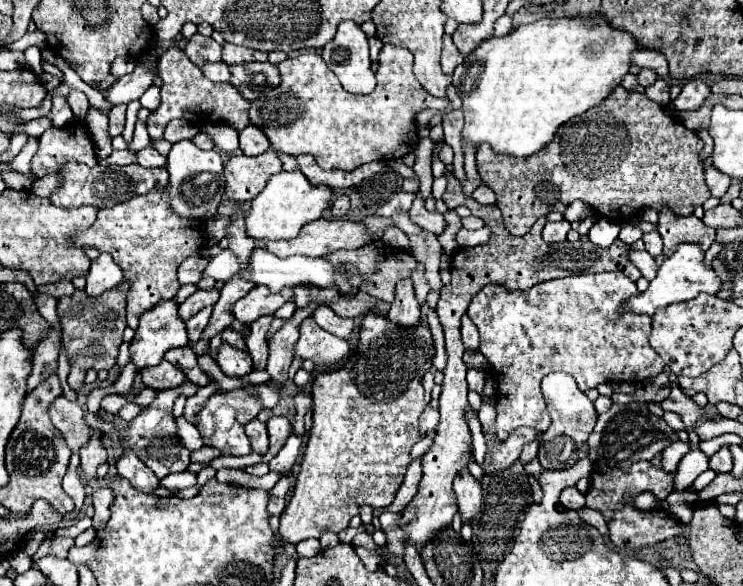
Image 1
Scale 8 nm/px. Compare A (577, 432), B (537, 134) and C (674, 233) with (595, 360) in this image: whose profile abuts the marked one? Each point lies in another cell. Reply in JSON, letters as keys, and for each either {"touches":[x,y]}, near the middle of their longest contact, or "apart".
{"A":{"touches":[544,398]},"B":"apart","C":"apart"}

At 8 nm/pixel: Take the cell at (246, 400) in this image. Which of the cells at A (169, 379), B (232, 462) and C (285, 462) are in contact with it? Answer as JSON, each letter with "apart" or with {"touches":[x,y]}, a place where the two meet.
{"A":"apart","B":{"touches":[236,455]},"C":"apart"}

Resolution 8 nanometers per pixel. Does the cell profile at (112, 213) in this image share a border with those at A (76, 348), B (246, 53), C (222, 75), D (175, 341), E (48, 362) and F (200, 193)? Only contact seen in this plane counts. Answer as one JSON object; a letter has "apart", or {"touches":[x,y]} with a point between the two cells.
{"A":{"touches":[125,301]},"B":"apart","C":"apart","D":{"touches":[150,309]},"E":"apart","F":{"touches":[178,214]}}

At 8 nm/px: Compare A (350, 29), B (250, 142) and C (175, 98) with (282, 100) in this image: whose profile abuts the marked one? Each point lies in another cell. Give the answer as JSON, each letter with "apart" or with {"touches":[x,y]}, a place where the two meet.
{"A":{"touches":[340,82]},"B":{"touches":[262,133]},"C":{"touches":[247,113]}}

